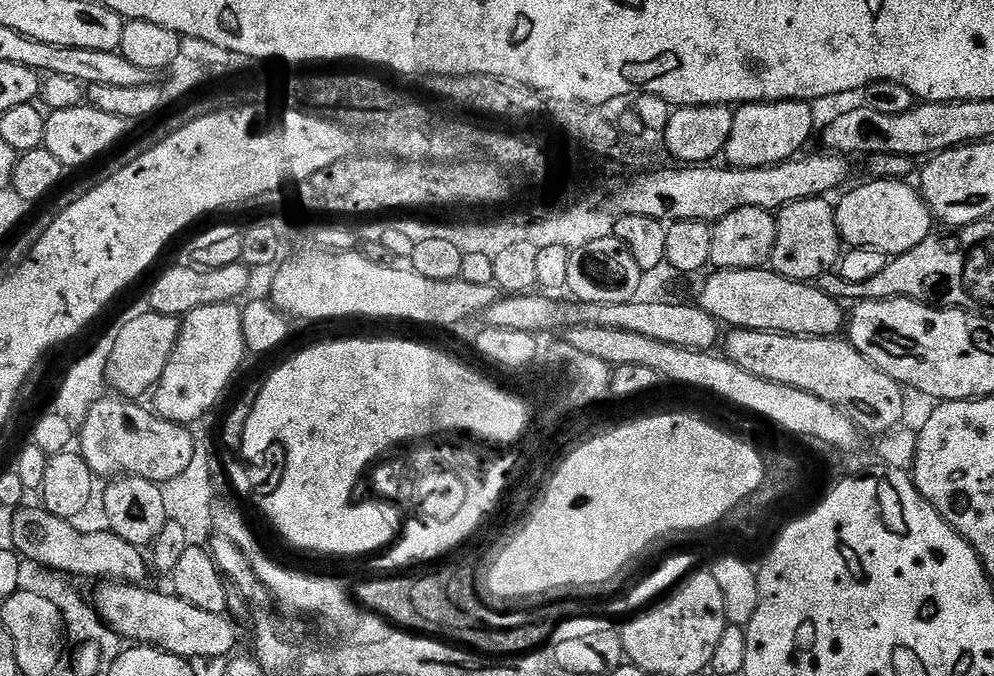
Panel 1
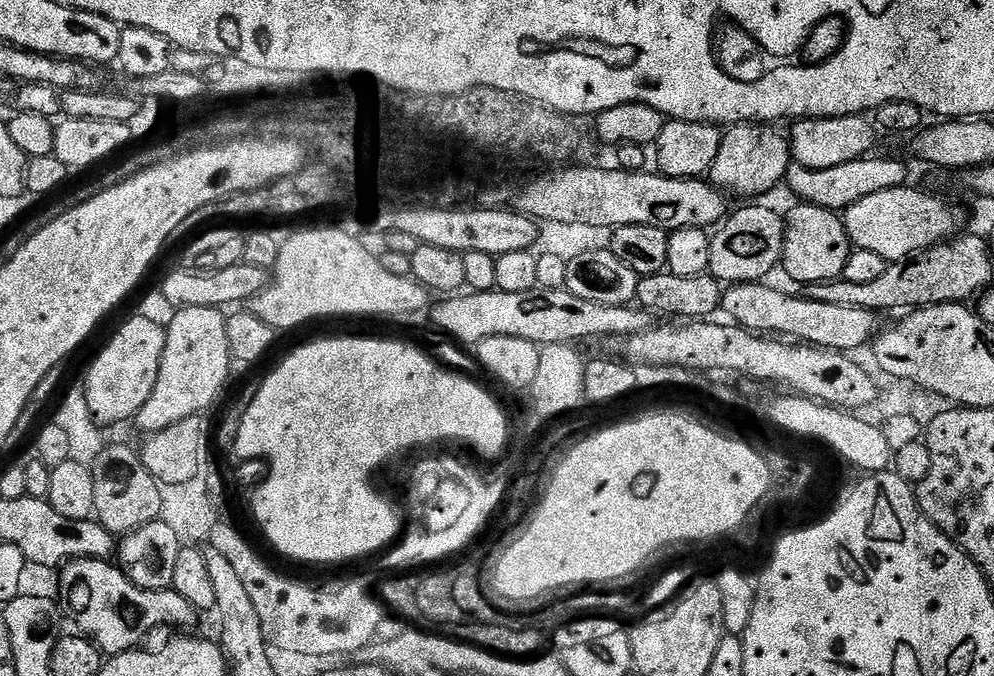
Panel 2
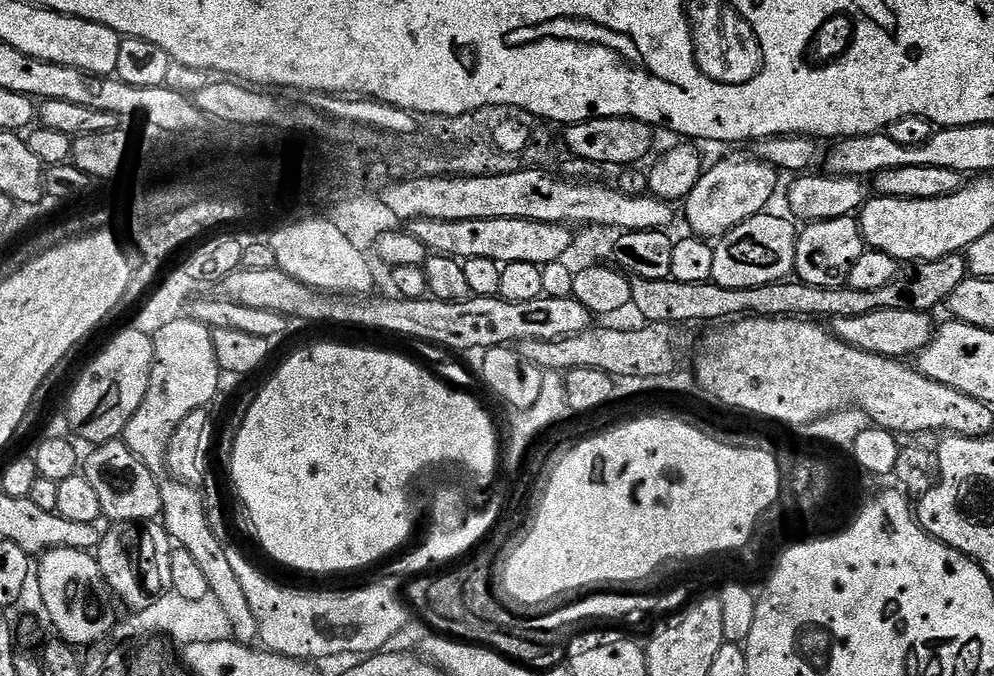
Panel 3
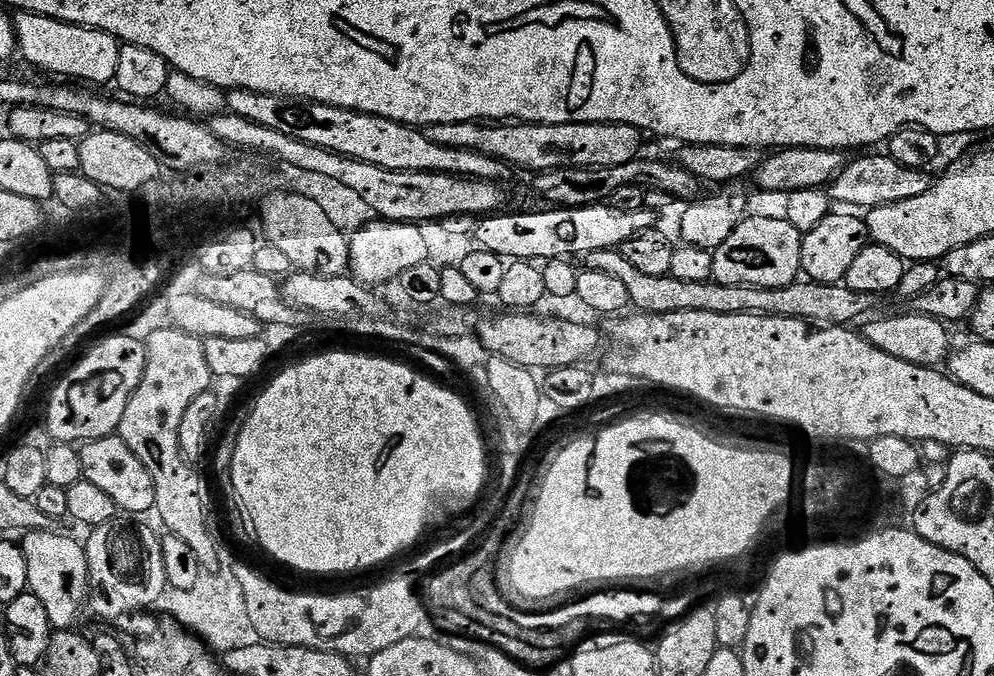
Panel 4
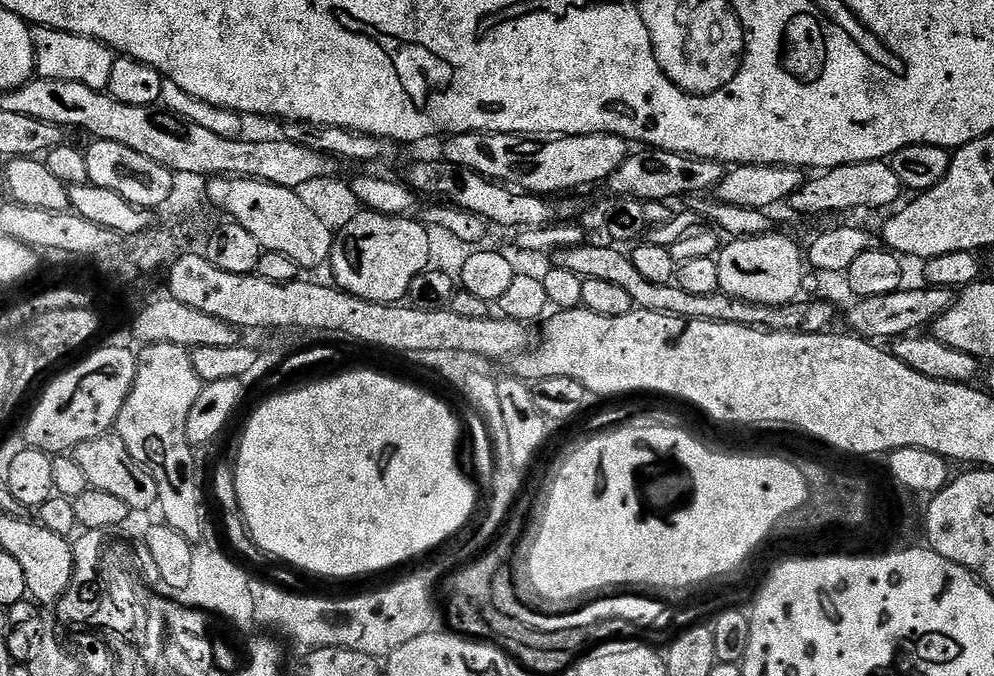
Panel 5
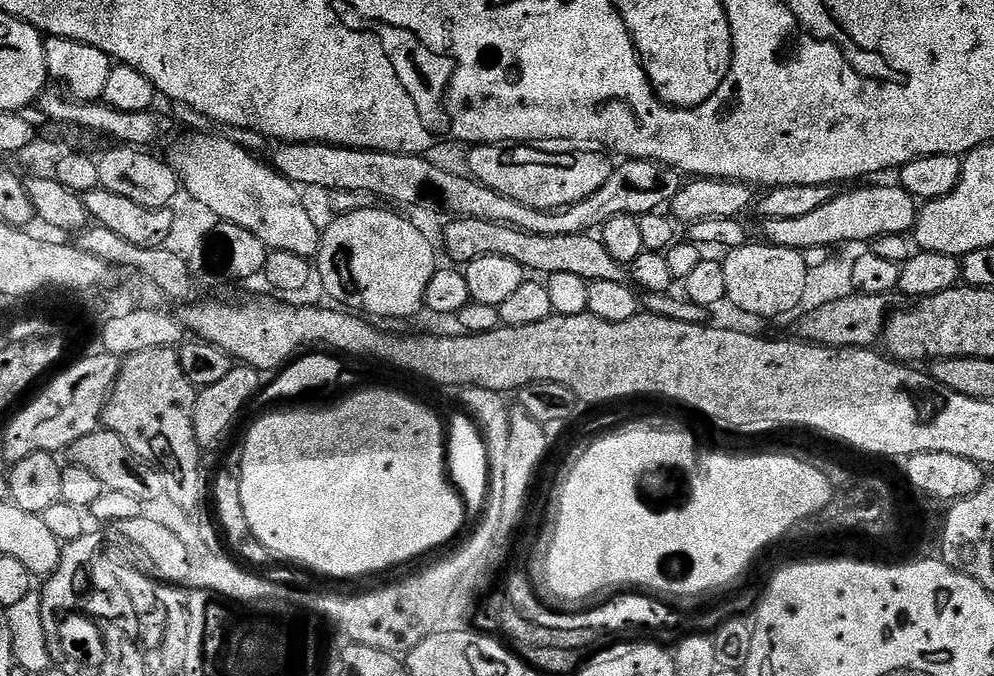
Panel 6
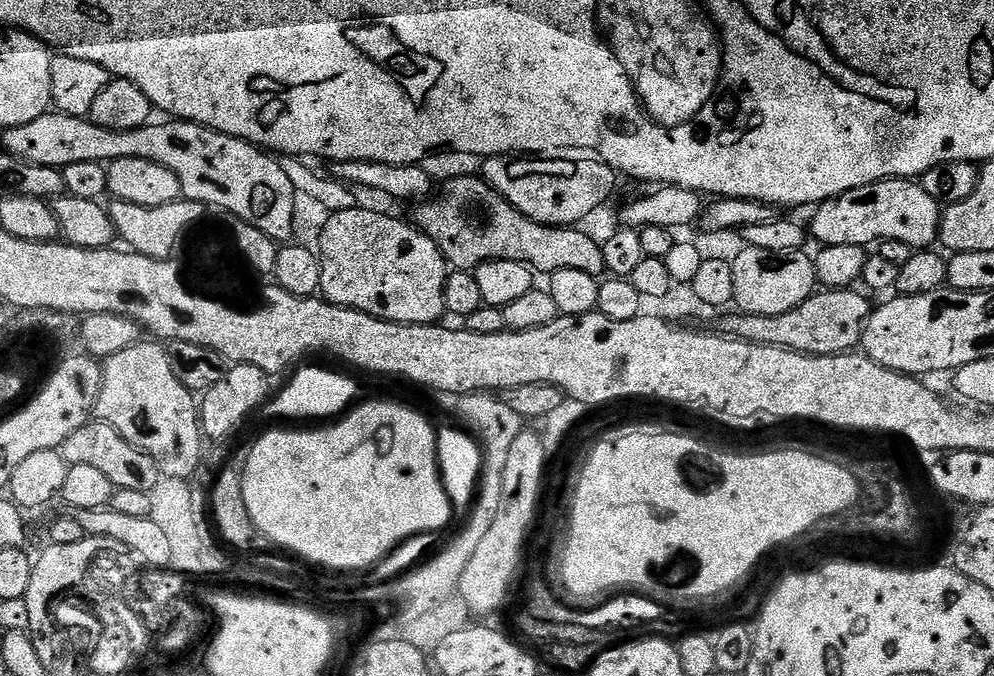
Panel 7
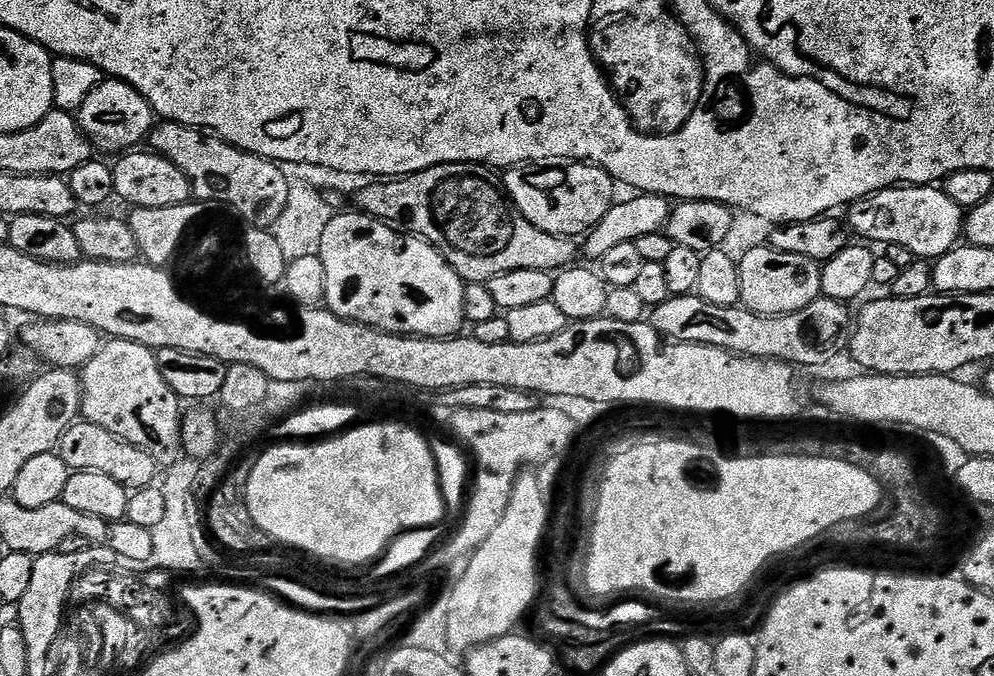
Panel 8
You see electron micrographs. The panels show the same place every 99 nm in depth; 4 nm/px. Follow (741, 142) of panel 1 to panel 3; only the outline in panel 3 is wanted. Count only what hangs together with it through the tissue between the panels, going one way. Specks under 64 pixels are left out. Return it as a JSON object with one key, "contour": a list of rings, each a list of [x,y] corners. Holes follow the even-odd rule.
{"contour":[[[728,156],[713,168],[705,167],[682,204],[688,219],[687,231],[712,242],[734,230],[734,226],[761,215],[776,192],[776,175],[775,167],[756,156]]]}

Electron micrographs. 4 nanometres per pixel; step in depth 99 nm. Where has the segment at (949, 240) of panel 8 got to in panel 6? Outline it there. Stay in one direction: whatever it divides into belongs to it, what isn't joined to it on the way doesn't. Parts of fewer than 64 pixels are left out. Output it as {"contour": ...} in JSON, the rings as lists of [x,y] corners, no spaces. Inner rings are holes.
{"contour":[[[876,184],[873,188],[852,186],[849,192],[835,195],[825,206],[818,206],[805,217],[764,220],[761,223],[763,239],[779,248],[805,251],[814,247],[835,248],[838,244],[852,244],[855,240],[873,242],[884,235],[911,233],[916,227],[918,201],[904,188],[892,184]]]}

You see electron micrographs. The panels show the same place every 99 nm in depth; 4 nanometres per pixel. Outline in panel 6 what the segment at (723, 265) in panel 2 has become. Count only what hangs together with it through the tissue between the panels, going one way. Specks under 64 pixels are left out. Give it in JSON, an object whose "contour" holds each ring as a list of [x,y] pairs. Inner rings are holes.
{"contour":[[[747,242],[723,257],[726,270],[726,300],[752,316],[784,316],[801,307],[809,268],[803,251],[779,248],[767,242]]]}

